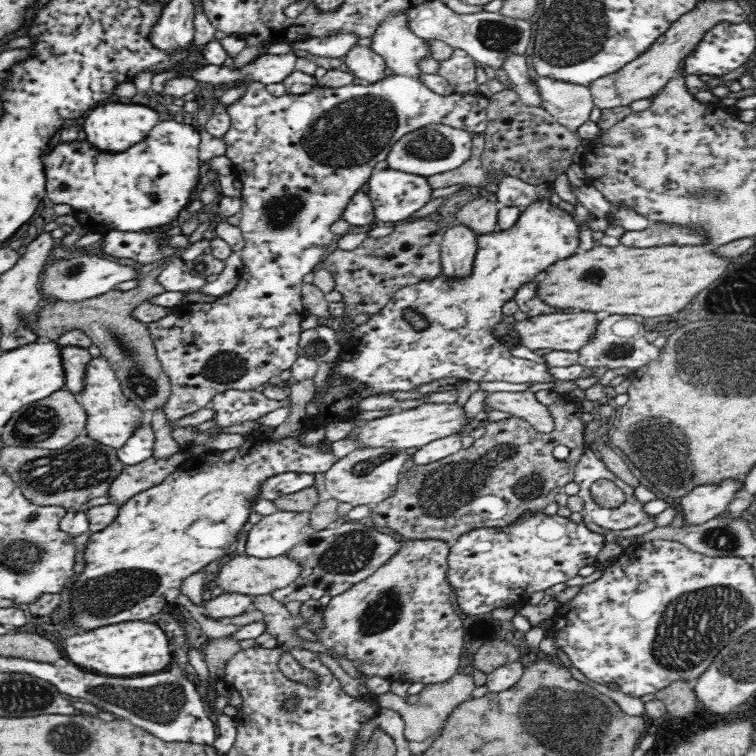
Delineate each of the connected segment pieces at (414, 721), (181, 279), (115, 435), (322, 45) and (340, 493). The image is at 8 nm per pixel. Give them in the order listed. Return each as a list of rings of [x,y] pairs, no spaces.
[[[458,671],[443,683],[425,685],[424,689],[418,693],[416,697],[418,700],[414,704],[408,704],[404,697],[396,696],[396,694],[390,692],[377,695],[377,699],[381,708],[387,708],[402,715],[405,723],[405,737],[414,743],[422,742],[424,738],[436,734],[444,726],[444,722],[450,716],[450,712],[454,711],[458,705],[469,700],[473,696],[473,691],[476,687],[472,674],[468,675],[468,673]]]
[[[174,258],[166,266],[161,267],[158,281],[167,288],[168,292],[192,292],[202,289],[206,284],[205,280],[193,276],[184,261]]]
[[[92,356],[83,372],[83,389],[76,394],[79,403],[87,413],[85,424],[86,437],[104,446],[120,448],[130,438],[133,428],[148,419],[139,408],[136,408],[124,395],[115,372],[109,361],[103,356]]]
[[[336,34],[334,36],[328,36],[328,38],[292,42],[290,47],[298,50],[306,50],[306,52],[316,54],[316,56],[322,56],[322,58],[340,60],[344,58],[357,40],[358,38],[353,34]]]
[[[357,448],[346,457],[336,461],[325,472],[326,495],[352,506],[370,505],[388,499],[396,490],[402,464],[407,456],[405,450],[388,448]]]

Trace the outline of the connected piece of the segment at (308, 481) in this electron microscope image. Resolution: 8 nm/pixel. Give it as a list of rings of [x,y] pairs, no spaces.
[[[281,472],[279,475],[271,476],[260,486],[260,497],[269,501],[314,487],[313,474],[299,472]]]

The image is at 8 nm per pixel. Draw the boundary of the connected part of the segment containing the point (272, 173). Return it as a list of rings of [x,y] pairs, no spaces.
[[[409,10],[390,12],[388,16],[384,17],[377,24],[376,30],[371,36],[369,47],[376,54],[381,55],[390,70],[394,70],[395,75],[393,77],[388,76],[384,80],[376,82],[376,84],[362,83],[356,86],[350,84],[341,86],[340,88],[320,87],[318,85],[310,93],[291,95],[286,92],[284,96],[272,96],[267,91],[265,84],[254,81],[250,84],[250,88],[244,92],[244,96],[236,101],[236,104],[230,104],[226,108],[230,115],[231,123],[230,128],[221,136],[221,139],[225,144],[223,155],[232,161],[236,178],[242,183],[242,189],[240,190],[242,218],[240,218],[239,228],[242,231],[245,246],[238,254],[244,263],[240,274],[240,281],[230,292],[226,292],[226,294],[222,294],[222,296],[218,296],[214,301],[208,303],[180,303],[175,307],[171,307],[170,312],[164,318],[147,324],[149,337],[151,338],[154,349],[156,349],[158,361],[160,361],[160,365],[162,365],[164,372],[169,376],[169,381],[171,382],[170,398],[168,398],[168,404],[163,409],[166,418],[177,419],[181,416],[186,416],[186,414],[198,412],[202,408],[207,408],[214,395],[230,389],[239,391],[256,390],[258,386],[266,385],[272,376],[280,376],[284,370],[291,370],[291,366],[299,358],[300,336],[303,332],[300,324],[302,324],[302,320],[308,315],[301,296],[302,286],[305,284],[303,282],[304,276],[312,272],[320,264],[322,255],[326,252],[327,247],[332,244],[332,240],[334,240],[335,235],[330,231],[332,224],[340,220],[343,216],[344,209],[348,207],[352,195],[358,192],[362,188],[362,184],[367,182],[370,176],[372,176],[374,166],[378,162],[385,160],[393,144],[396,144],[408,132],[414,132],[414,130],[424,128],[428,124],[444,124],[444,126],[449,126],[450,128],[463,130],[472,138],[478,138],[478,136],[485,134],[489,99],[481,94],[481,90],[478,90],[475,95],[460,94],[458,96],[453,94],[451,96],[441,96],[430,91],[418,79],[417,74],[422,72],[416,66],[416,62],[418,59],[424,58],[424,56],[429,56],[429,54],[428,49],[426,49],[425,39],[416,36],[412,32],[412,29],[408,27],[408,16]]]

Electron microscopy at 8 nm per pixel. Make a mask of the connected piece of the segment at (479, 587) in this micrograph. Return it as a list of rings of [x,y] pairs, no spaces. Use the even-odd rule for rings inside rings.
[[[544,509],[526,511],[518,515],[510,524],[499,527],[475,528],[465,532],[449,548],[447,583],[456,596],[458,608],[466,616],[491,614],[500,608],[524,605],[532,594],[544,592],[556,584],[562,584],[578,576],[582,566],[596,565],[598,553],[604,546],[600,535],[589,531],[585,525],[578,525],[568,517],[544,513]]]

